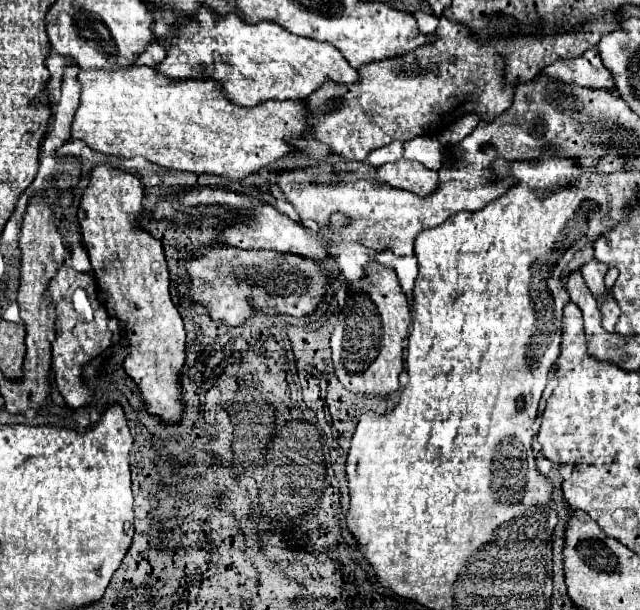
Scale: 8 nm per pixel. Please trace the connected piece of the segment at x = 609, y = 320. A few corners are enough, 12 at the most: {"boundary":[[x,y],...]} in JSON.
{"boundary":[[606,294],[604,302],[598,302],[602,312],[602,326],[614,332],[620,308],[612,300],[612,294]]}

